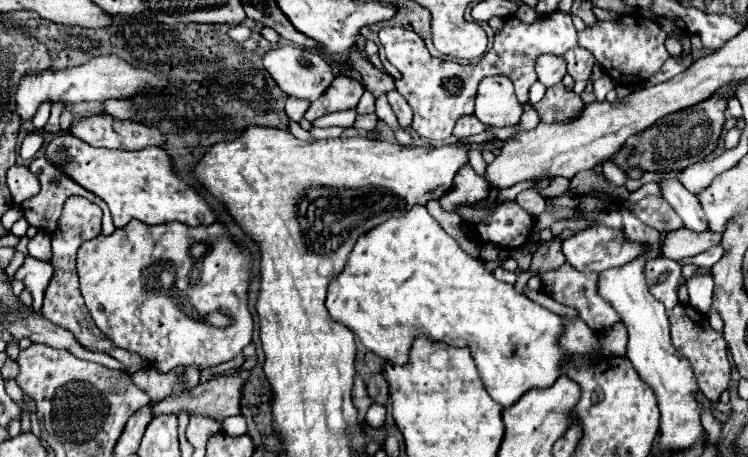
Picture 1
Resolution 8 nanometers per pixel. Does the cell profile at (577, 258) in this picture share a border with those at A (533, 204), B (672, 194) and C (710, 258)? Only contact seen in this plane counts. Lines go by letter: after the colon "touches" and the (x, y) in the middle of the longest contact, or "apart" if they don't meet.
A: apart
B: apart
C: apart

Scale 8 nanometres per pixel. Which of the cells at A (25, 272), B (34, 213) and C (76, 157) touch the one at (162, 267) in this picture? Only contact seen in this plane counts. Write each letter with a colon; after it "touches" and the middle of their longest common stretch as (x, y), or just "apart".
A: apart
B: touches (109, 233)
C: touches (165, 222)

